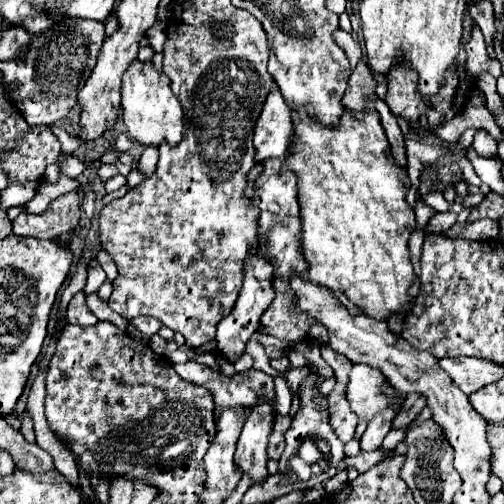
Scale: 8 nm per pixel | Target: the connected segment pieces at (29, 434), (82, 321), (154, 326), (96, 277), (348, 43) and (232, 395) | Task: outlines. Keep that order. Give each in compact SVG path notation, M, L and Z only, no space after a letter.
M24 409L24 413L22 413L22 427L20 427L20 431L22 431L22 435L26 437L26 441L32 443L32 441L36 439L36 437L34 437L34 421L32 421L28 409Z
M76 293L70 303L68 303L68 309L66 309L66 319L68 323L76 323L76 325L96 325L98 319L92 315L92 311L86 307L86 301L84 301L84 293Z
M136 317L136 319L132 319L130 321L142 335L154 335L154 333L158 333L160 331L160 321L156 321L154 317Z
M92 259L88 263L88 279L86 279L86 287L84 287L84 293L96 293L98 287L106 281L106 273L104 269L100 267L100 263L96 259Z
M341 29L334 31L334 39L338 46L340 46L346 53L351 69L353 69L362 56L360 45L354 41L350 33Z
M196 361L176 363L174 369L184 381L210 389L218 407L234 407L234 405L252 407L256 405L256 397L268 397L268 399L276 397L274 379L256 369L238 373L236 377L224 377Z

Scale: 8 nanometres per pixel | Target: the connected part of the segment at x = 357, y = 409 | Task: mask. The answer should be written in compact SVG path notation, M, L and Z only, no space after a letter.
M358 363L350 371L350 381L346 387L346 399L356 415L364 415L366 419L372 419L376 413L392 407L396 413L402 407L402 399L388 399L380 393L382 385L388 379L382 375L380 369L374 369L370 365Z

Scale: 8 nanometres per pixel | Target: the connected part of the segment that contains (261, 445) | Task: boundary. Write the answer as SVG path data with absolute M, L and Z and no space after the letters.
M260 399L258 405L252 407L252 415L246 419L238 441L236 467L240 467L240 473L248 475L254 485L264 483L264 479L268 477L266 445L272 431L272 419L272 405Z

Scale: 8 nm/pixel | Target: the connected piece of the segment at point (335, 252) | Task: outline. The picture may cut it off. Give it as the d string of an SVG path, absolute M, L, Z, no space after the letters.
M292 109L292 145L282 163L282 173L292 171L298 177L298 205L300 205L300 241L302 253L310 265L310 281L314 285L330 287L344 293L364 315L386 321L390 313L408 313L412 299L406 295L414 281L410 263L408 239L416 229L414 211L406 203L410 179L406 169L392 161L390 147L380 125L376 111L350 111L344 109L338 127L320 125L314 117Z

